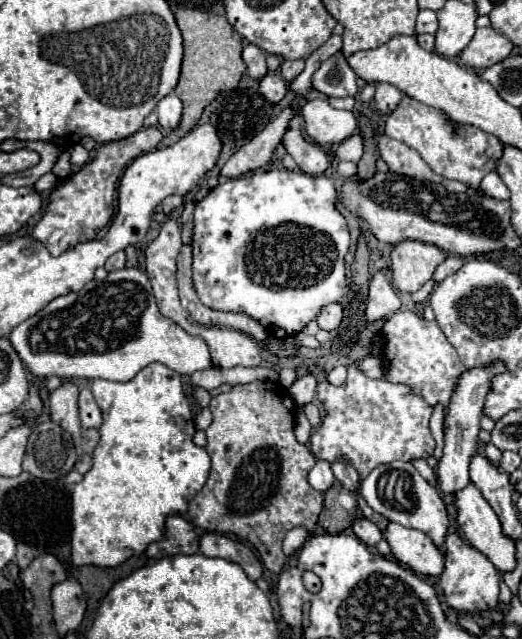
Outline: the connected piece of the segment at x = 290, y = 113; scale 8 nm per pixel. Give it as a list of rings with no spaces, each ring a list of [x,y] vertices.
[[[301,100],[297,108],[285,106],[281,114],[271,120],[263,132],[259,132],[253,140],[249,140],[245,146],[241,146],[221,168],[223,178],[239,178],[247,172],[253,172],[261,166],[267,166],[271,156],[275,154],[275,148],[283,142],[283,134],[289,130],[289,122],[295,116],[301,116],[301,110],[307,100]]]

